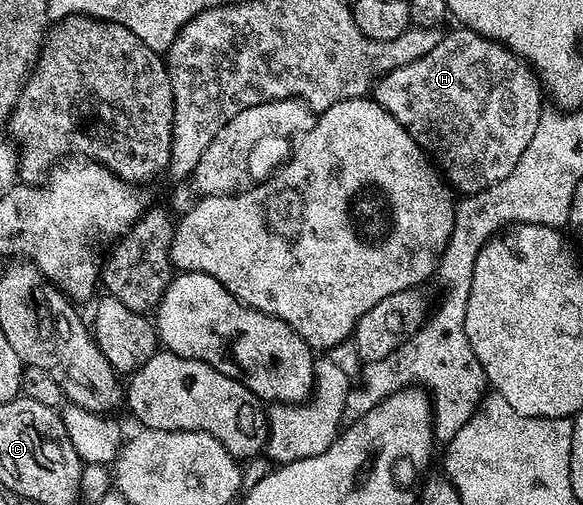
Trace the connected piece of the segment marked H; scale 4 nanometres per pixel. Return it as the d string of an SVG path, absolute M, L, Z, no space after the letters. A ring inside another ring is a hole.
M447 30L440 45L436 45L432 53L381 76L372 95L377 106L392 113L392 117L396 117L400 125L404 125L404 129L418 143L419 148L436 160L445 182L455 192L463 191L461 194L469 197L496 185L496 181L512 173L516 161L520 161L520 153L528 149L528 141L532 141L538 122L544 118L544 97L531 72L525 66L519 65L515 56L503 44L485 39L476 31L457 30Z

